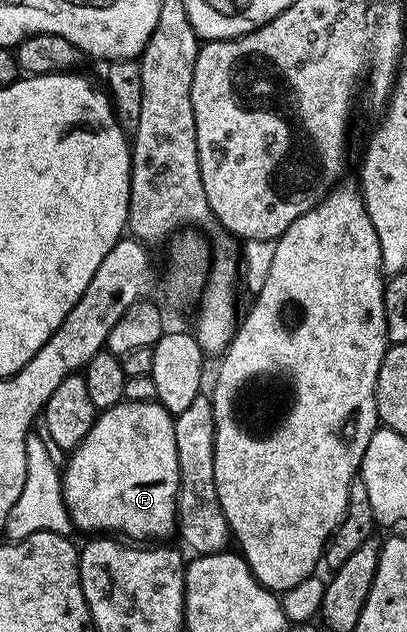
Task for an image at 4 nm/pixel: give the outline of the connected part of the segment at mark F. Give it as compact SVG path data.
M124 400L97 415L94 426L90 426L90 434L72 449L67 457L68 465L65 463L62 468L61 492L73 529L92 532L88 534L115 534L132 542L160 542L163 536L177 531L176 495L180 475L174 442L175 425L173 413L167 412L156 400Z

